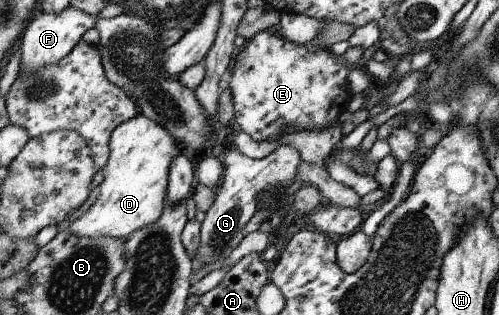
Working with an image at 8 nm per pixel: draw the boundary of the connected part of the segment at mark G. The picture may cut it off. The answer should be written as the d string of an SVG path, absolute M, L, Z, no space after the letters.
M283 143L277 146L266 158L254 160L239 152L237 148L227 151L221 157L224 173L216 190L211 207L205 212L205 218L200 223L200 242L194 255L195 271L209 264L217 262L228 263L233 250L247 235L247 222L253 217L257 208L257 193L287 183L294 179L297 165L300 163L300 153L292 145Z

